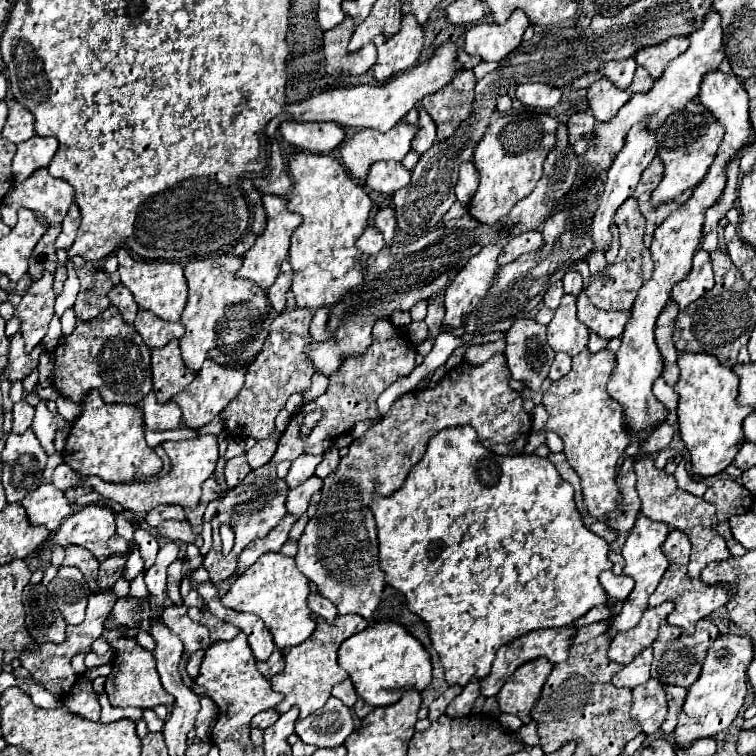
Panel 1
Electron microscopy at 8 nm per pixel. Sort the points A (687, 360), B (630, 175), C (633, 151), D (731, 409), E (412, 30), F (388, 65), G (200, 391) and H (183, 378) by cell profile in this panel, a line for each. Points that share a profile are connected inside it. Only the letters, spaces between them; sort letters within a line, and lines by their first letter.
A D
B C
E F
G
H

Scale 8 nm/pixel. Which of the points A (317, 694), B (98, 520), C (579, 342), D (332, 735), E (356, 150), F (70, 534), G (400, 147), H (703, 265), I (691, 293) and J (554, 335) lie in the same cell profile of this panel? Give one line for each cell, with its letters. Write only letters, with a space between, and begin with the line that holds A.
A
B F
C J
D
E G
H I

